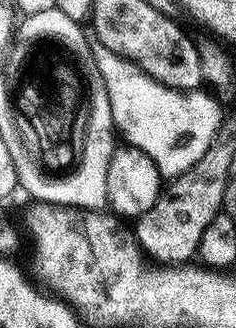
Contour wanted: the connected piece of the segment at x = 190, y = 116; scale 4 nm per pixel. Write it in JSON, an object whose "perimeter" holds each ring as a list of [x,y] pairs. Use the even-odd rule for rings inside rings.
{"perimeter":[[[89,39],[89,48],[109,95],[115,131],[124,135],[131,147],[147,153],[155,161],[161,177],[168,178],[175,172],[191,173],[220,131],[219,102],[207,96],[204,90],[167,88],[145,74],[137,64],[114,54],[114,50],[106,50],[100,40]]]}

